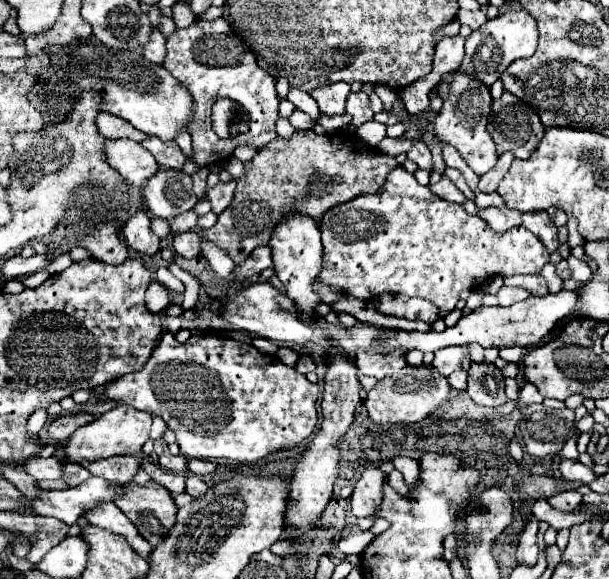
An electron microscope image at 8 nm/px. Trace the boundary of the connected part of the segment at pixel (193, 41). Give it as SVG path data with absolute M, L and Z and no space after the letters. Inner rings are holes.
M196 19L186 29L176 29L172 35L166 37L166 59L162 63L182 85L188 87L194 107L190 119L190 135L192 135L192 161L198 167L208 167L214 163L226 161L232 151L240 143L252 143L258 149L276 139L276 117L278 117L278 95L276 95L276 81L258 67L254 53L242 43L242 39L230 29L226 19L204 21ZM220 99L234 99L244 107L248 113L248 131L238 135L238 141L220 139L212 129L212 105Z

